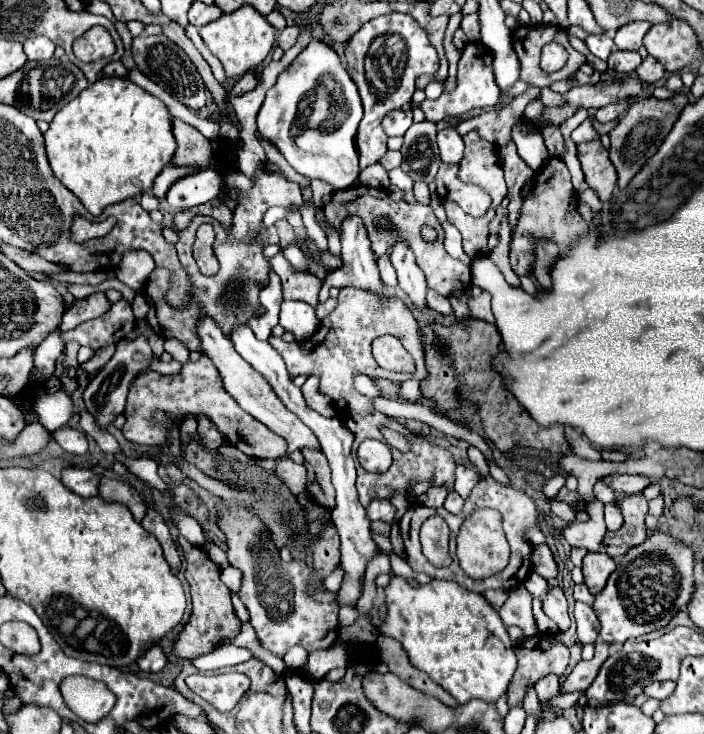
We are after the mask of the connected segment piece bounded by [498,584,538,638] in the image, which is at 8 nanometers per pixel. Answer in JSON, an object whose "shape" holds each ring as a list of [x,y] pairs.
{"shape":[[[524,584],[510,590],[510,596],[508,596],[506,604],[498,612],[500,612],[500,618],[502,618],[504,626],[506,628],[508,626],[522,628],[524,638],[532,638],[534,634],[538,634],[538,626],[536,626],[534,616],[532,616],[532,596],[524,588]]]}

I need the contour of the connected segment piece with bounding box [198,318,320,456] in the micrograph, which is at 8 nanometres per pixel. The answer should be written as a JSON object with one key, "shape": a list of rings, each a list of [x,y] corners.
{"shape":[[[202,318],[198,322],[198,334],[202,340],[202,348],[206,352],[206,356],[214,362],[214,366],[218,368],[222,380],[224,380],[224,388],[232,394],[232,398],[238,402],[238,406],[242,410],[246,410],[248,414],[252,414],[256,420],[264,422],[264,426],[268,426],[272,432],[276,432],[278,436],[282,436],[288,442],[288,450],[286,456],[290,456],[294,450],[300,450],[304,446],[312,446],[312,448],[320,448],[318,440],[312,436],[312,430],[288,408],[284,408],[282,400],[276,396],[276,392],[272,390],[272,386],[268,384],[268,380],[264,380],[264,376],[260,376],[260,372],[256,372],[250,364],[244,362],[244,358],[232,348],[232,342],[216,328],[214,320]]]}

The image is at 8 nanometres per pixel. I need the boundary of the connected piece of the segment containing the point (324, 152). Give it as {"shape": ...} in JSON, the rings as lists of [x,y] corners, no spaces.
{"shape":[[[314,38],[298,56],[296,60],[278,76],[276,84],[266,92],[266,100],[258,112],[258,132],[264,140],[272,142],[286,162],[302,176],[314,180],[328,182],[334,190],[350,188],[358,174],[358,150],[356,150],[356,130],[362,120],[362,100],[354,80],[348,76],[348,70],[342,66],[340,56],[330,48],[326,42]]]}

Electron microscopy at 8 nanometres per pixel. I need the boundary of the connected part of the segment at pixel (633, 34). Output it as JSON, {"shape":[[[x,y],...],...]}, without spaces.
{"shape":[[[630,22],[626,26],[622,26],[616,36],[614,36],[614,44],[620,50],[638,50],[642,46],[642,38],[646,36],[648,28],[652,24],[650,22]]]}

